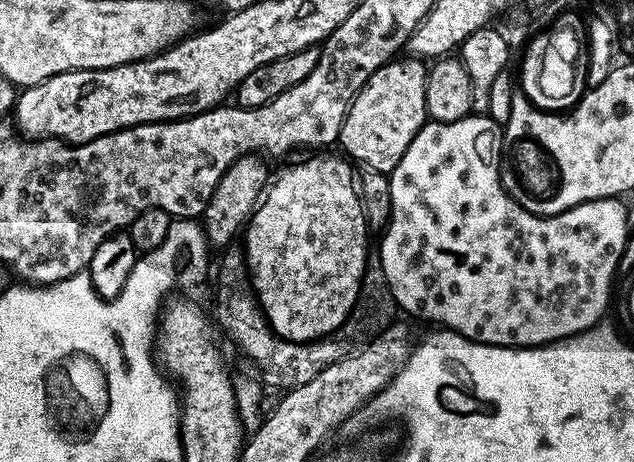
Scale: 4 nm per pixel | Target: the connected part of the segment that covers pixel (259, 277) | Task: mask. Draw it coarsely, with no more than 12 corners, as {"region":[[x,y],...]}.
{"region":[[349,161],[275,177],[242,232],[282,340],[345,320],[370,251]]}

